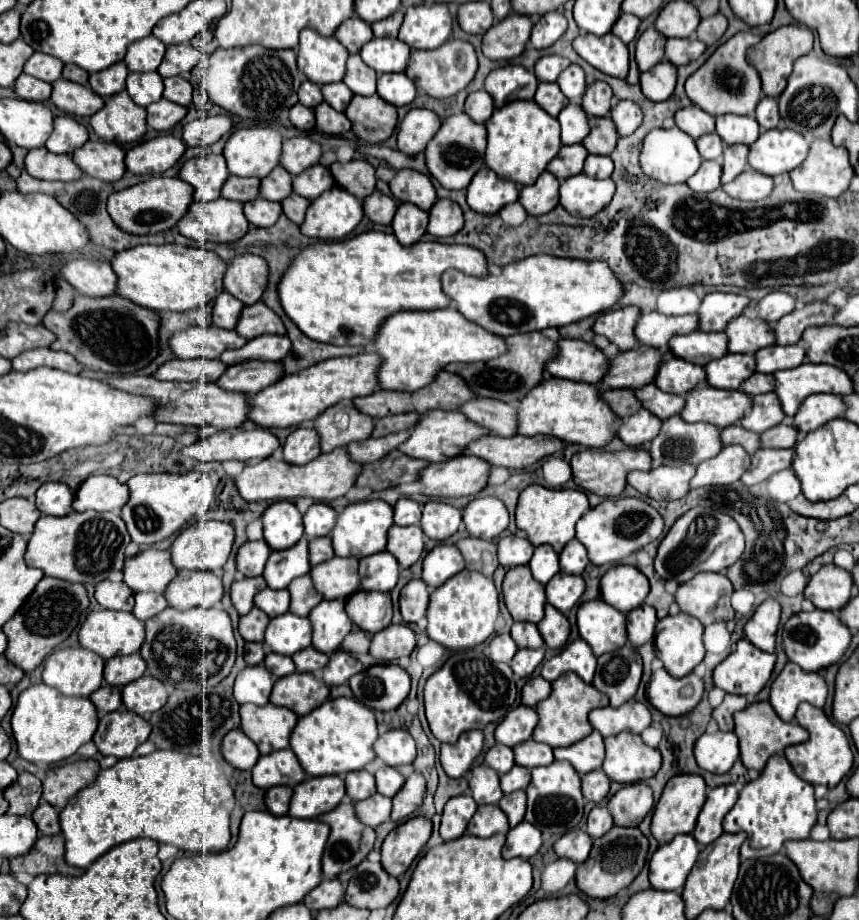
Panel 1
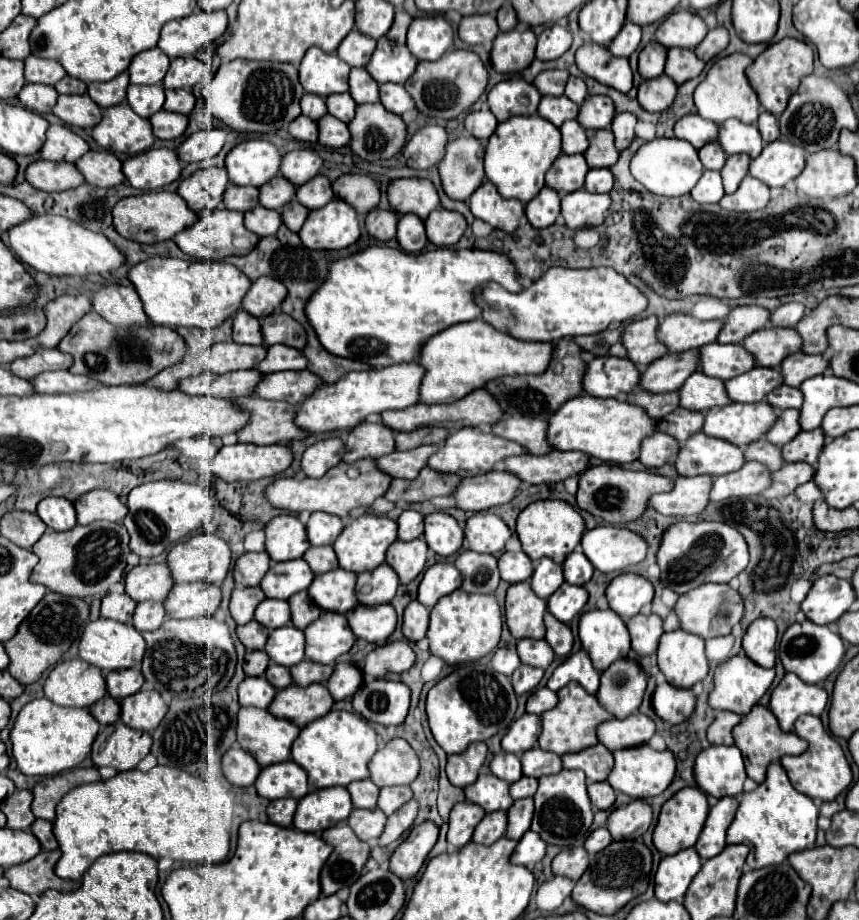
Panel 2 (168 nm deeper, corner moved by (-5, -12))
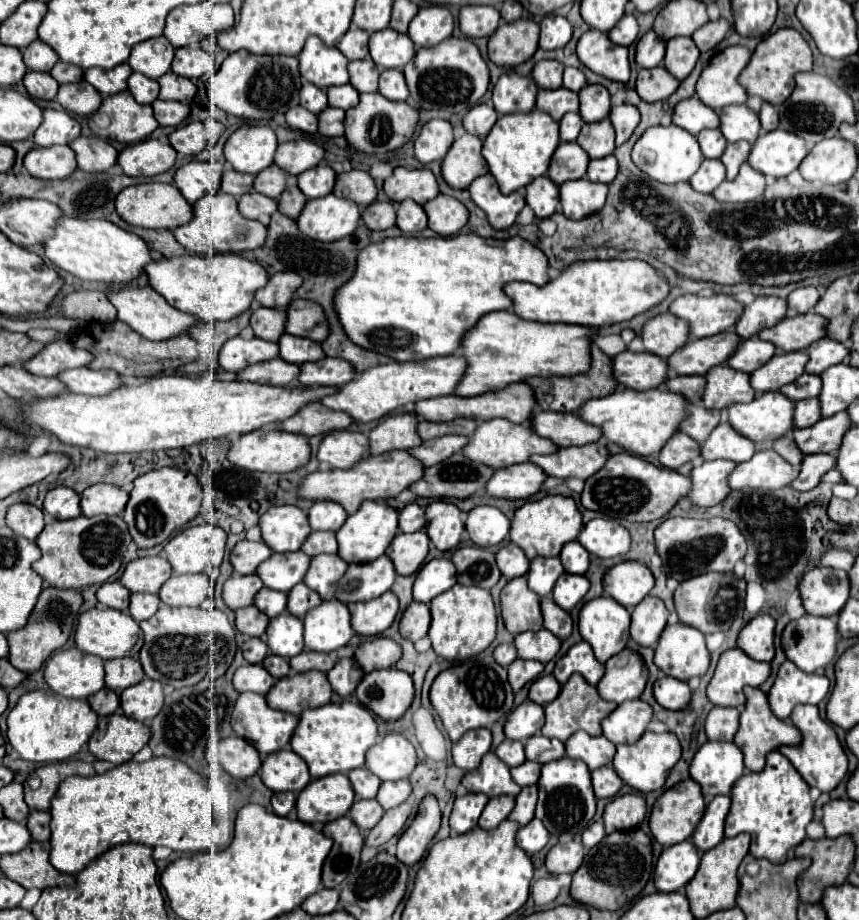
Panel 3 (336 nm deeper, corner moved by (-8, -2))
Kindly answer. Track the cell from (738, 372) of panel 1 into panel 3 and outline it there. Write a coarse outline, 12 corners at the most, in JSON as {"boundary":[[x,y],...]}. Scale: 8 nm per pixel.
{"boundary":[[806,350],[774,354],[752,372],[752,388],[780,390],[804,374]]}

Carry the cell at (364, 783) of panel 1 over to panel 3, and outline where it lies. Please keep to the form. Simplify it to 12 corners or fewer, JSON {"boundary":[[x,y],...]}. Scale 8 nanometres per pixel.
{"boundary":[[366,768],[348,772],[358,798],[376,798],[380,778]]}

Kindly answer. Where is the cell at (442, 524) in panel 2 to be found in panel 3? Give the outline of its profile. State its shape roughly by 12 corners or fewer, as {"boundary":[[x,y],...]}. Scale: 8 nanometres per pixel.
{"boundary":[[452,502],[426,508],[426,532],[438,550],[458,546],[464,532],[460,510]]}

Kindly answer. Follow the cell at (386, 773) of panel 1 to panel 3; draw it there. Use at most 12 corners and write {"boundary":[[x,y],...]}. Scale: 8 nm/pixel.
{"boundary":[[408,780],[382,782],[378,804],[384,810],[406,802],[412,792]]}

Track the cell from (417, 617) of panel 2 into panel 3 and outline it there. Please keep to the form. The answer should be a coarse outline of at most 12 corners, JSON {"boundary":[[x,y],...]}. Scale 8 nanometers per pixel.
{"boundary":[[412,602],[400,620],[402,638],[416,642],[428,634],[430,608]]}

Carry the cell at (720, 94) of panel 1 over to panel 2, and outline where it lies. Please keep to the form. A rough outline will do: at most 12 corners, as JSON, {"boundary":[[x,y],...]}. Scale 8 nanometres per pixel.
{"boundary":[[747,54],[719,58],[695,88],[701,118],[753,124]]}

